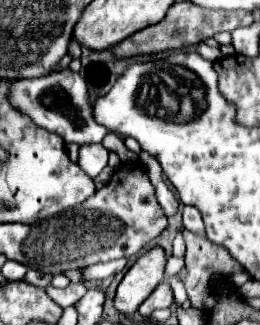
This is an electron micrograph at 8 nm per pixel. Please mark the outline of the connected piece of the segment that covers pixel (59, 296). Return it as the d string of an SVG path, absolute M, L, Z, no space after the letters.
M80 282L80 284L70 284L68 288L48 288L46 292L48 292L48 296L56 304L60 304L62 308L66 308L66 306L76 304L86 294L86 286Z

